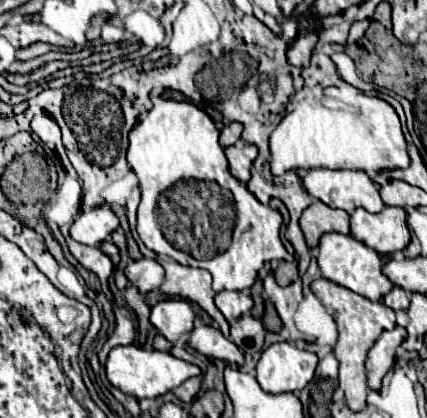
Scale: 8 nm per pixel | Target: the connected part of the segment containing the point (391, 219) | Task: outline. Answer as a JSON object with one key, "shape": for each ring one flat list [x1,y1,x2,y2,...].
{"shape":[[363,207,355,209,351,235,381,255,403,251,411,241,403,207,385,207,381,213,369,213]]}

